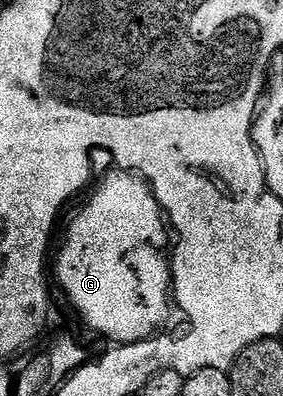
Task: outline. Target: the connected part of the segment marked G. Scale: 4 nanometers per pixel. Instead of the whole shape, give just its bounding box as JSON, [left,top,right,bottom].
[55,171,173,344]

